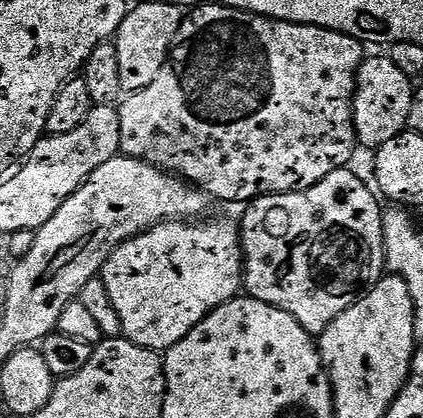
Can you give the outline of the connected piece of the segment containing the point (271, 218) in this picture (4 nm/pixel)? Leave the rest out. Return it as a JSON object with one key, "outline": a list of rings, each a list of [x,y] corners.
{"outline":[[[345,167],[334,171],[330,175],[326,175],[326,179],[322,179],[318,183],[314,183],[314,187],[303,189],[297,193],[271,193],[268,197],[258,197],[254,201],[247,202],[244,213],[244,221],[242,220],[242,248],[244,250],[244,271],[242,274],[242,289],[247,296],[258,299],[262,303],[270,303],[270,307],[278,307],[282,311],[286,311],[294,319],[298,319],[298,323],[307,333],[319,335],[330,327],[330,323],[334,323],[334,319],[338,319],[338,315],[342,315],[342,311],[349,309],[355,301],[359,301],[372,286],[377,285],[380,278],[386,273],[386,254],[384,252],[384,213],[380,205],[376,202],[377,194],[370,188],[360,177],[352,174],[351,168]]]}

